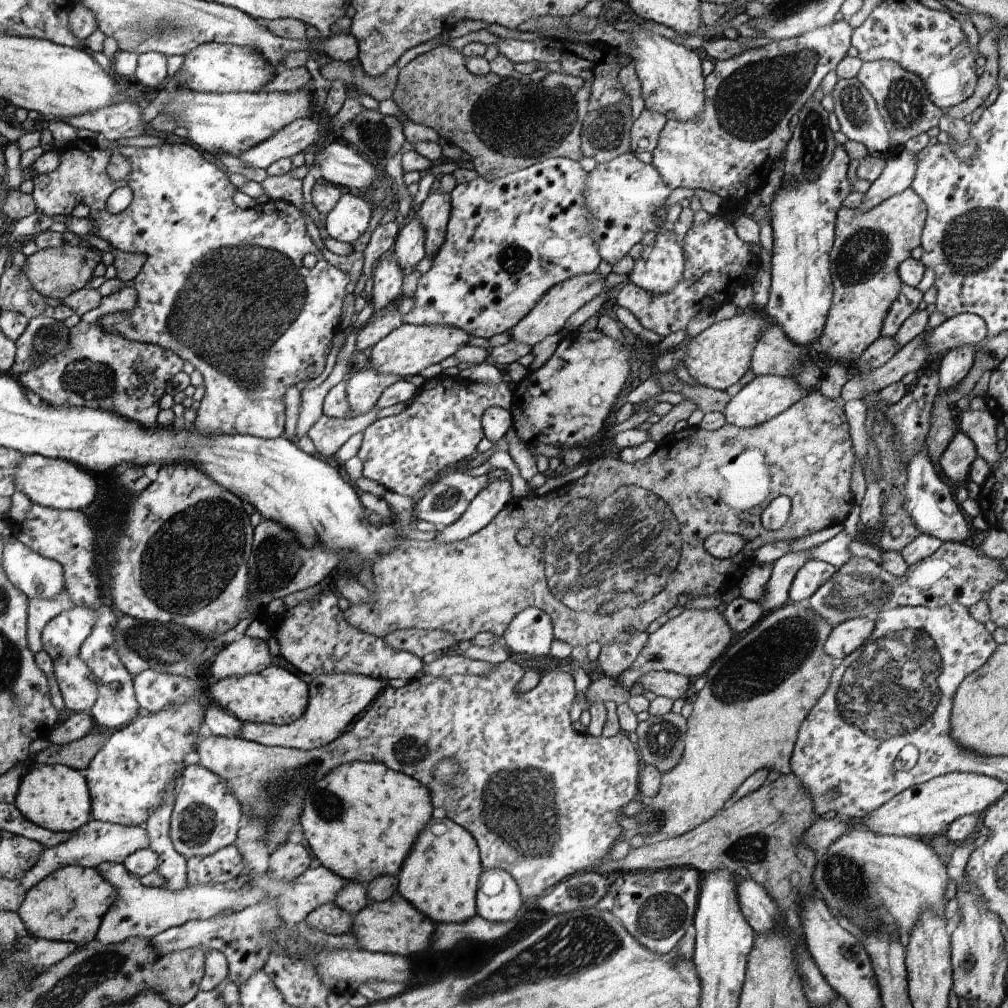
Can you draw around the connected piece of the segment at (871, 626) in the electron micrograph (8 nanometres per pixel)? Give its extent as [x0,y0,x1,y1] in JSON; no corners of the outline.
[824,617,875,663]

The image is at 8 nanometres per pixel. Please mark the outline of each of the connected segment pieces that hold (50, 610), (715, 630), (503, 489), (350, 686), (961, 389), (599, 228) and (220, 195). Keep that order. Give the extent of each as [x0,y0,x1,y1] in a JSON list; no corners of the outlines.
[[28,587,74,653],[619,608,732,690],[434,479,513,544],[234,674,382,750],[925,350,994,465],[584,151,682,266],[31,139,350,439]]

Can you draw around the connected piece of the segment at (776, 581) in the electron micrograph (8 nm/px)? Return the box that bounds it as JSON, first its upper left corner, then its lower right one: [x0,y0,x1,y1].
[759,546,814,612]

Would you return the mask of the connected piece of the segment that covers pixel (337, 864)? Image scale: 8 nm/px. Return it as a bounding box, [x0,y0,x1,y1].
[302,760,432,886]

